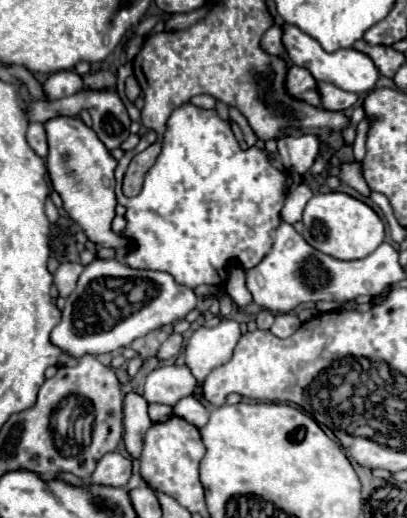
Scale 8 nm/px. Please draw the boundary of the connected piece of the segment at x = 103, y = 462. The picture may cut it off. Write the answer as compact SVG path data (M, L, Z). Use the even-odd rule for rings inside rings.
M109 452L99 460L95 472L91 474L91 482L119 488L129 482L131 470L133 470L133 464L129 458L117 454L117 452Z

